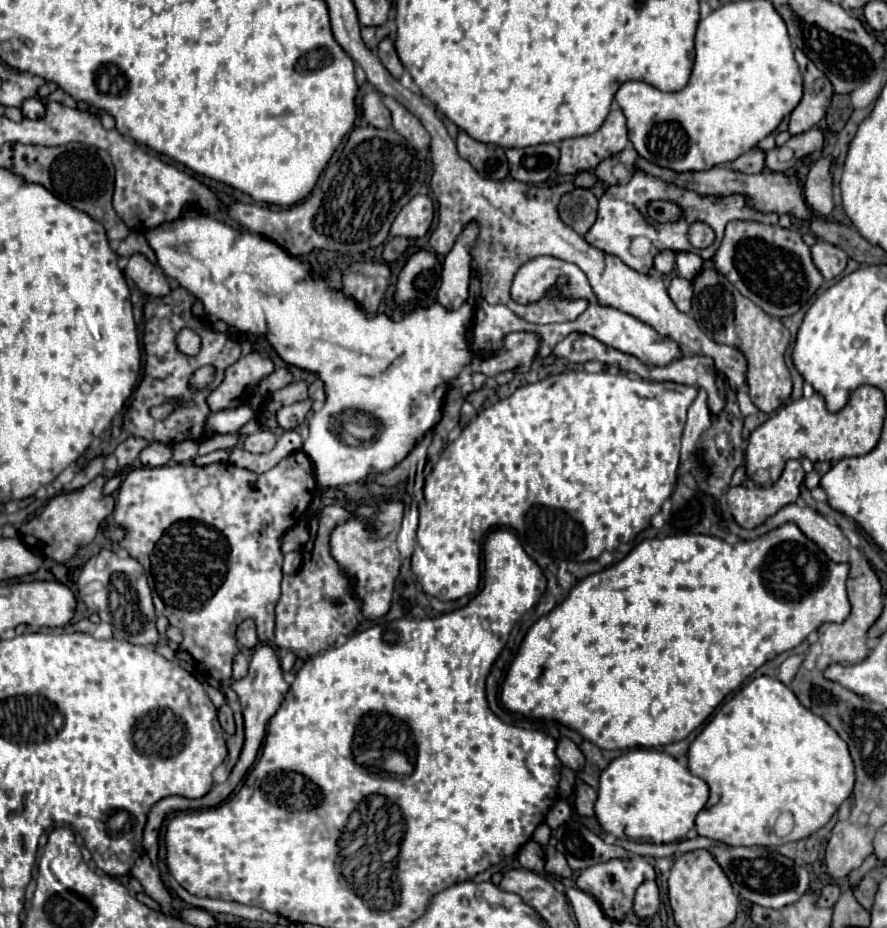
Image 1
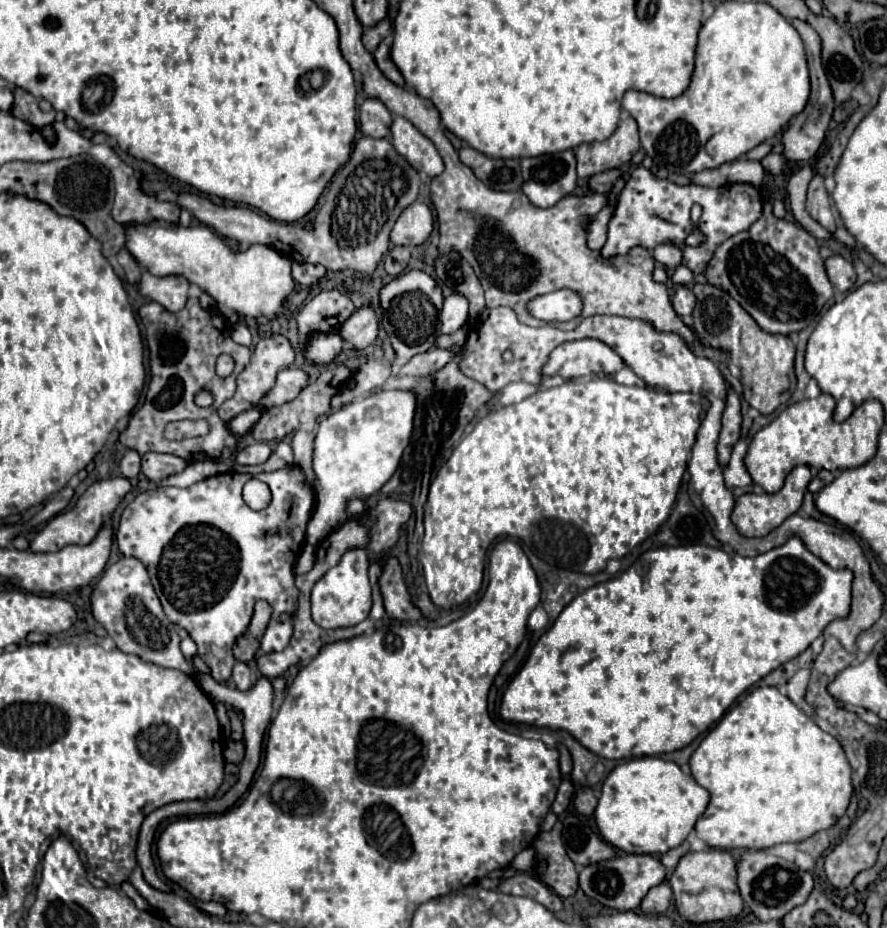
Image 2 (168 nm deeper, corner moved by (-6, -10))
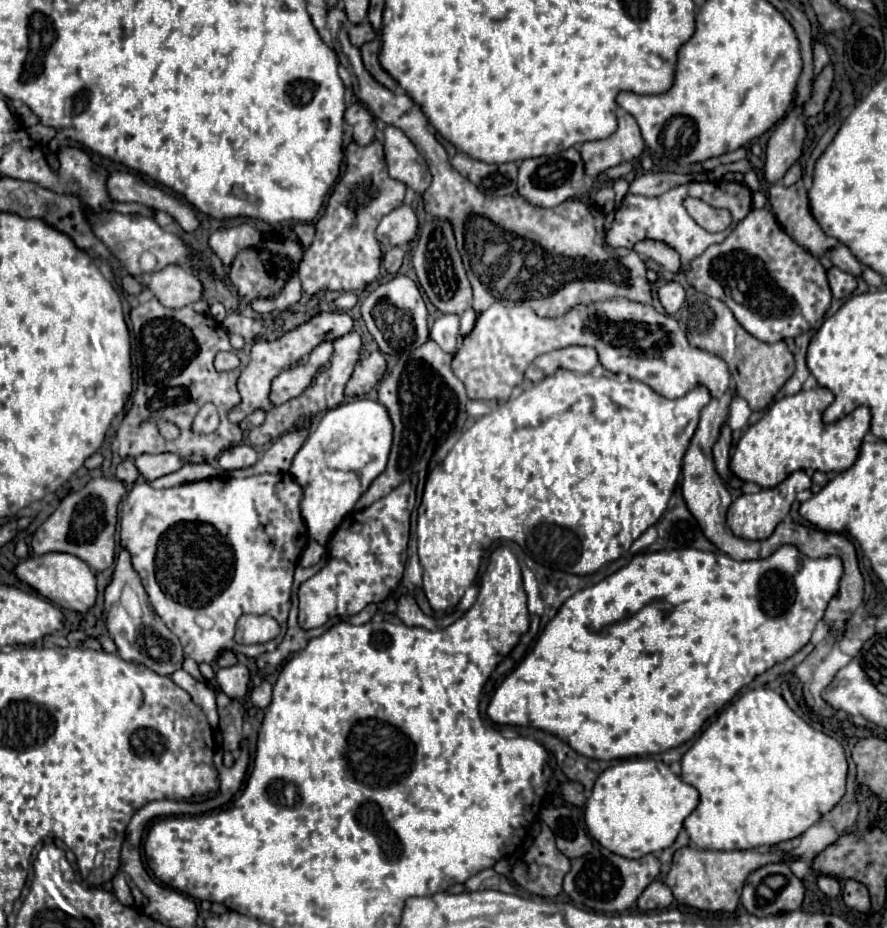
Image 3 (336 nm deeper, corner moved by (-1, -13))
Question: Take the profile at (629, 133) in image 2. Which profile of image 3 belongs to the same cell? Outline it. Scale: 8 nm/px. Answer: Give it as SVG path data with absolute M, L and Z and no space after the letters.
M620 110L618 112L618 130L604 140L584 142L580 146L580 156L584 160L584 172L596 178L600 172L636 160L644 150L640 128L636 120Z

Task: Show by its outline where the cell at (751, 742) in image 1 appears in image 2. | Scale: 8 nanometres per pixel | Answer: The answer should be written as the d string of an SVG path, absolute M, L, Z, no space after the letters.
M757 687L751 693L747 693L733 709L729 709L721 717L721 721L705 735L705 739L699 743L699 747L693 751L689 767L691 767L693 779L701 787L705 787L711 795L711 801L709 801L705 813L695 823L695 833L699 839L707 841L711 847L717 847L717 849L751 849L751 851L757 851L757 849L769 849L769 847L779 845L779 843L803 841L821 829L829 829L845 813L849 799L851 799L851 793L853 793L853 785L851 785L851 773L853 771L851 771L851 765L843 753L841 743L833 735L819 729L809 715L805 715L801 709L797 709L797 705L787 695L779 693L779 689L775 689L775 687Z

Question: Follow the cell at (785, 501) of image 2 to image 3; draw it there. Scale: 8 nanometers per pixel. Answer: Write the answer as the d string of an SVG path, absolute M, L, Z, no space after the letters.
M796 470L784 482L780 482L780 486L776 486L776 488L760 490L756 494L742 494L728 508L728 526L730 526L730 530L740 538L766 540L774 532L778 522L790 512L790 506L796 498L796 486L810 486L810 484L812 484L812 480L802 470Z

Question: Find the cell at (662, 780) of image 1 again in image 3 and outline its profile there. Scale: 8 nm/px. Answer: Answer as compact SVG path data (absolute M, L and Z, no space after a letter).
M632 758L606 768L598 776L592 796L586 802L584 818L590 836L604 848L624 858L642 858L644 854L672 846L686 816L690 816L698 802L698 790L676 776L664 762Z

